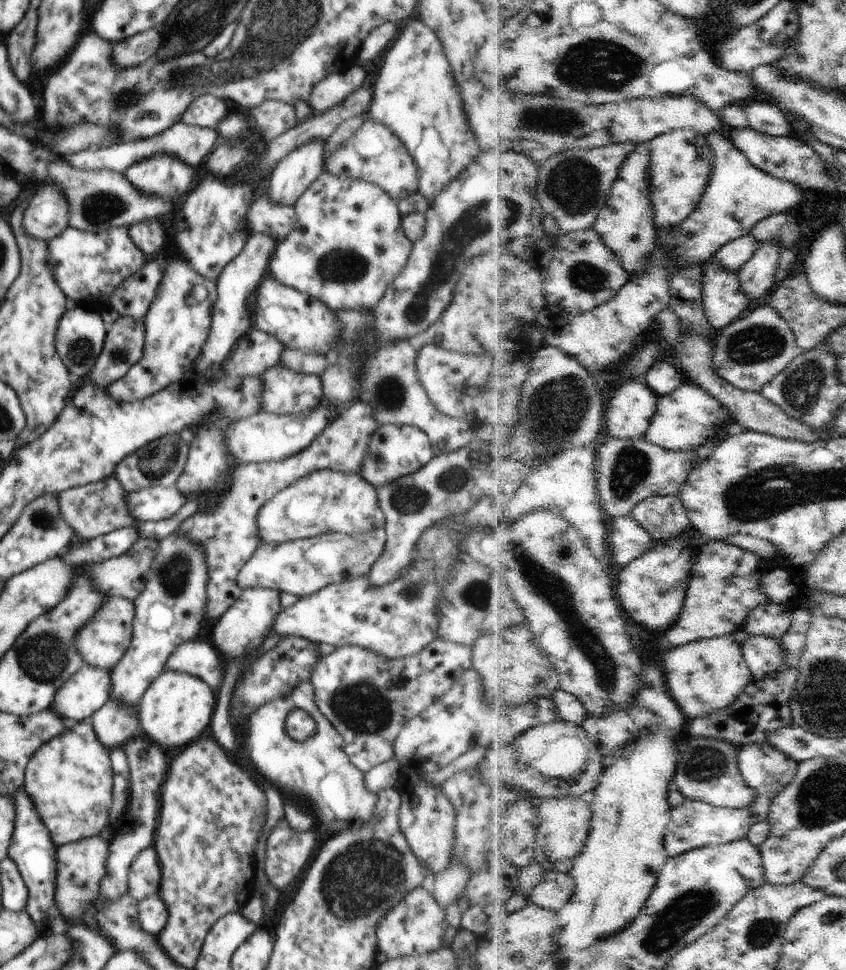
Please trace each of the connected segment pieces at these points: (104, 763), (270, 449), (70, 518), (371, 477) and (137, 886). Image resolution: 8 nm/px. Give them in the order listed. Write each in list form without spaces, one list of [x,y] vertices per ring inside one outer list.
[[[82,721],[73,722],[71,725],[68,724],[68,728],[58,734],[58,736],[54,736],[54,738],[51,738],[48,742],[45,742],[28,761],[23,786],[24,791],[31,796],[40,818],[49,830],[51,841],[56,847],[66,843],[76,842],[77,840],[86,837],[100,835],[103,830],[109,826],[110,809],[113,801],[113,772],[111,771],[111,760],[109,757],[109,750],[98,740],[98,737],[90,724],[86,724]]]
[[[326,403],[315,408],[308,416],[277,415],[260,411],[245,419],[232,421],[225,432],[225,443],[228,452],[238,464],[279,461],[304,450],[330,421],[331,410]]]
[[[114,475],[95,483],[72,487],[62,491],[58,496],[62,518],[75,530],[75,538],[78,540],[89,541],[94,537],[126,527],[139,530],[143,523],[131,515],[127,505],[127,491]]]
[[[394,423],[380,425],[372,435],[360,475],[380,488],[420,470],[433,456],[431,442],[427,434],[419,428]]]
[[[153,845],[141,850],[128,873],[128,894],[137,901],[158,894],[161,884],[160,865]]]

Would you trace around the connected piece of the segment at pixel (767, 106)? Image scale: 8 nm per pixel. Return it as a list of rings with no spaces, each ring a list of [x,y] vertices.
[[[752,100],[745,101],[744,106],[754,130],[775,137],[792,135],[793,124],[778,105]]]

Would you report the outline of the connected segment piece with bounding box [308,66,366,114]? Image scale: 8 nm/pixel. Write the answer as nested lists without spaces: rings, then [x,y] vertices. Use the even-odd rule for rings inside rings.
[[[352,66],[346,74],[330,73],[326,79],[318,83],[308,98],[314,114],[323,113],[338,106],[345,98],[358,90],[366,80],[366,72],[360,66]]]

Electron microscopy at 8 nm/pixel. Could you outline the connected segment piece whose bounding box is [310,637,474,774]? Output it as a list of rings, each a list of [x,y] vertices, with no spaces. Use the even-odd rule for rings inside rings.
[[[436,637],[416,654],[389,659],[356,645],[336,647],[330,654],[320,655],[312,669],[310,681],[315,688],[316,706],[342,735],[343,749],[350,762],[361,772],[367,773],[375,766],[388,762],[395,756],[395,740],[409,720],[442,698],[462,672],[473,668],[472,648],[454,644]]]

